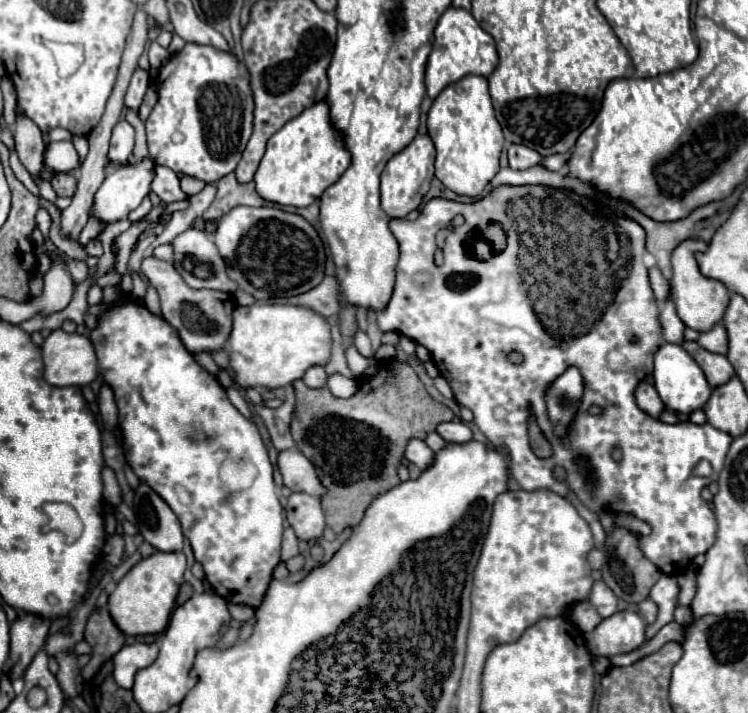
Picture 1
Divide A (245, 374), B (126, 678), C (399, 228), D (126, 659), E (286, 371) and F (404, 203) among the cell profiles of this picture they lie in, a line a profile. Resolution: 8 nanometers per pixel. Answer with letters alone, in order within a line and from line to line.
A E
B D
C
F

